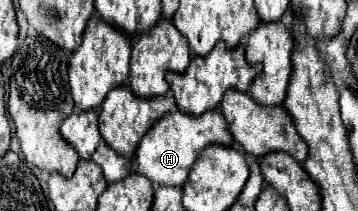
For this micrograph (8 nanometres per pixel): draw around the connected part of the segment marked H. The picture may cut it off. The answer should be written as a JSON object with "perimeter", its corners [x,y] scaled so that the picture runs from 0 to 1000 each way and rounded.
{"perimeter":[[[598,512],[592,531],[570,531],[570,550],[514,550],[514,531],[503,521],[475,531],[453,550],[385,682],[380,815],[402,825],[430,882],[508,882],[514,853],[525,853],[536,768],[547,768],[547,739],[559,739],[559,720],[581,701],[581,682],[648,692],[637,588],[626,588],[609,512]]]}

